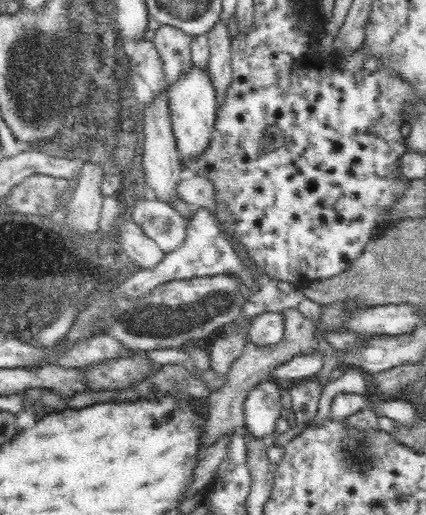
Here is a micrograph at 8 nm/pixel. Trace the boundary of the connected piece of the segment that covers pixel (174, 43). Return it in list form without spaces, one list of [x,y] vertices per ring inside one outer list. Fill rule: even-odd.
[[[162,24],[153,38],[154,45],[166,63],[168,83],[170,83],[182,70],[188,70],[192,65],[191,41],[193,36],[182,33],[173,25]]]

